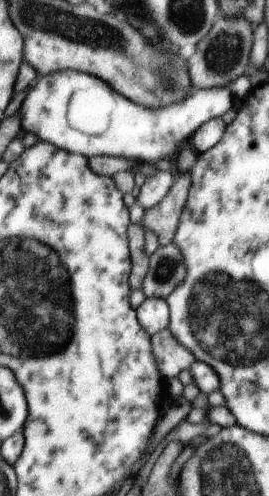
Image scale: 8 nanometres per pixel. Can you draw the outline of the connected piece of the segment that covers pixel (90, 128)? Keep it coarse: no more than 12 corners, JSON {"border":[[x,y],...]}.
{"border":[[60,70],[17,110],[26,134],[85,158],[172,160],[234,108],[246,76],[142,107]]}

